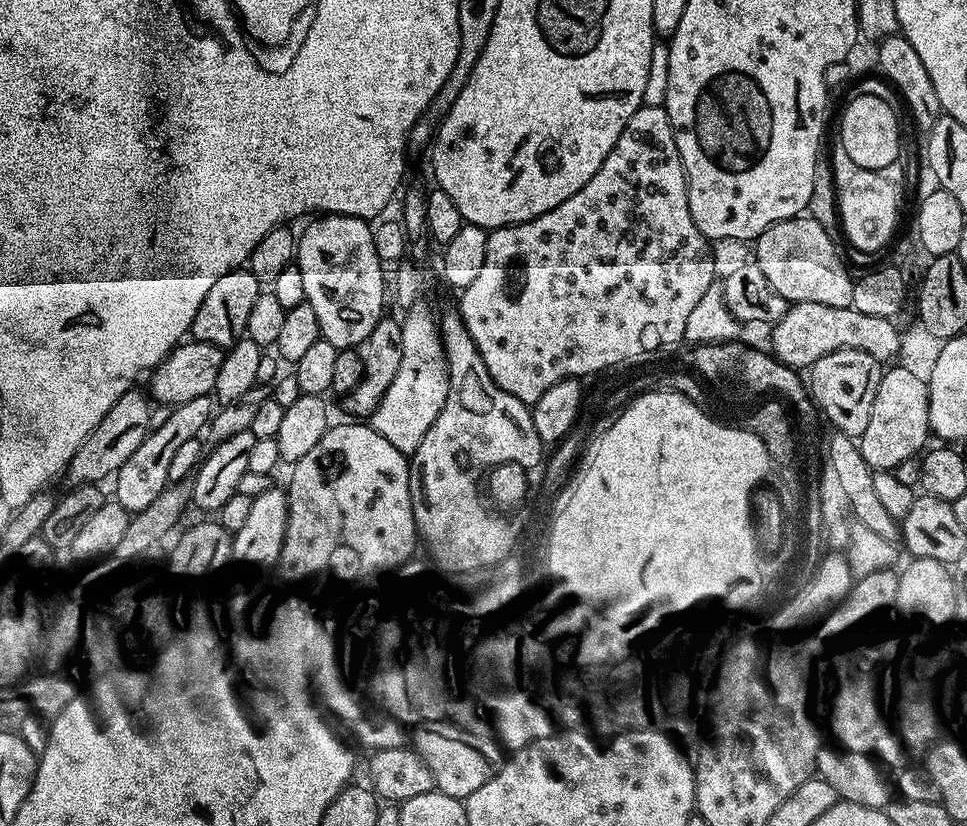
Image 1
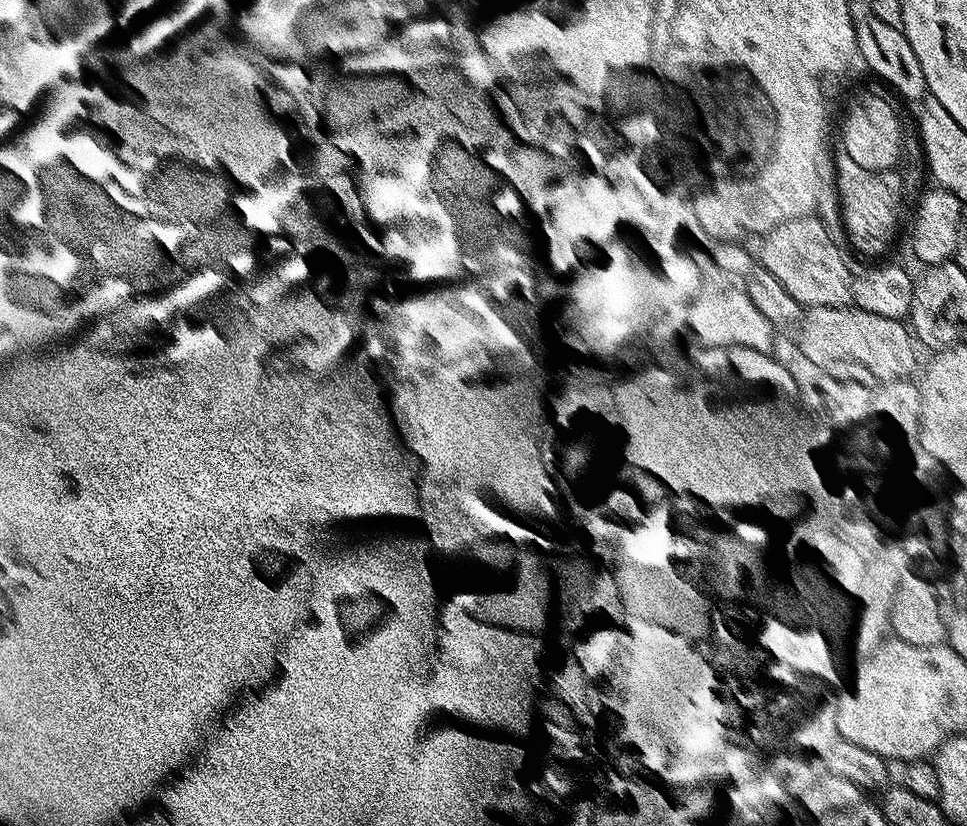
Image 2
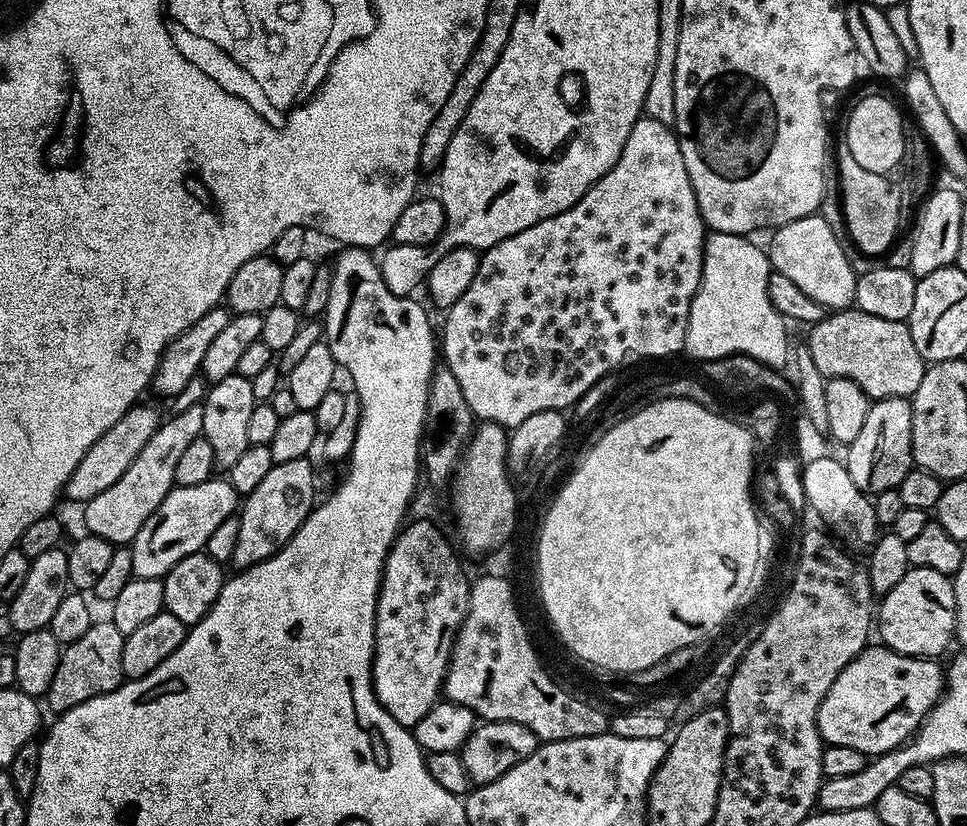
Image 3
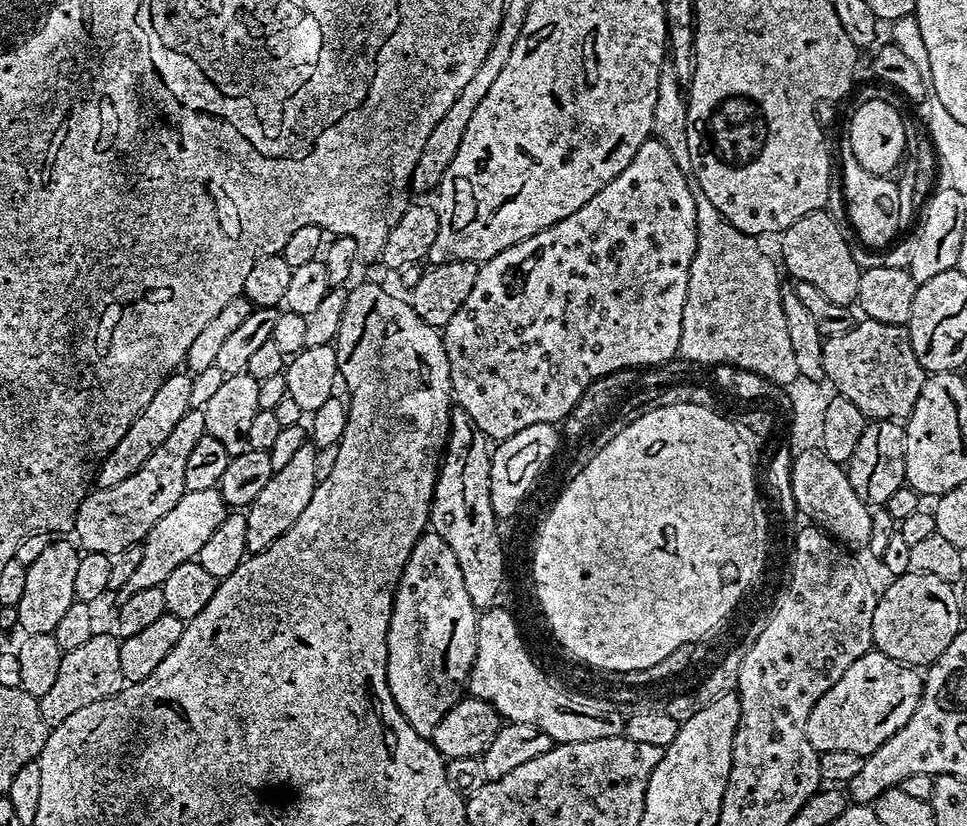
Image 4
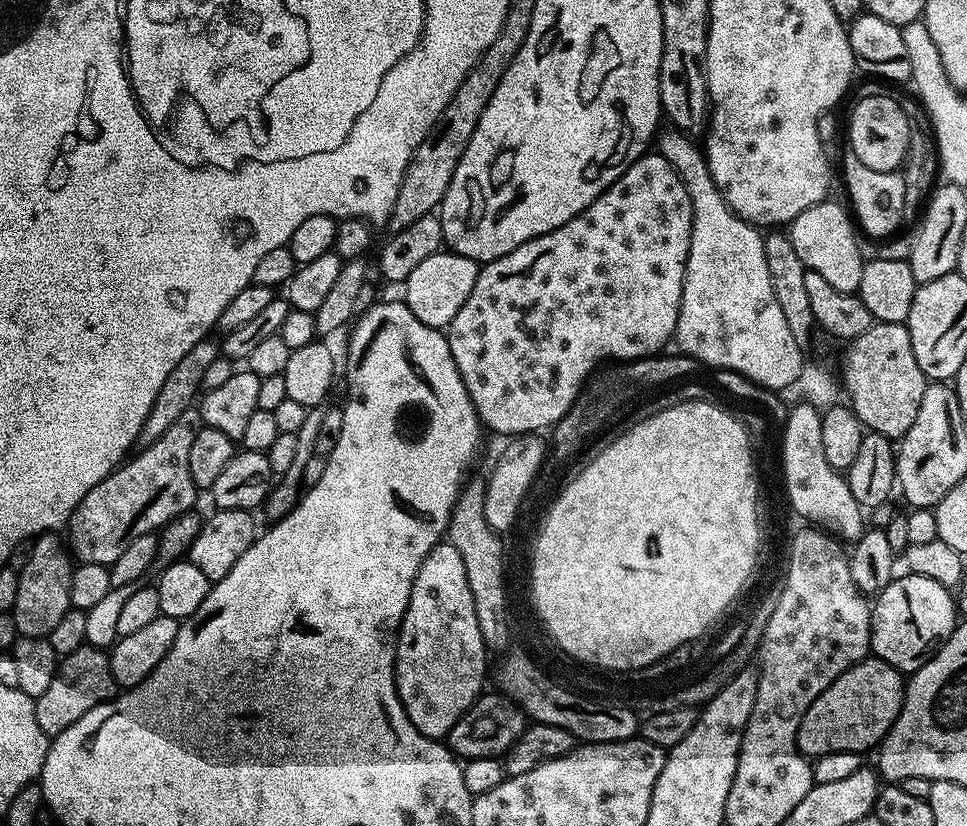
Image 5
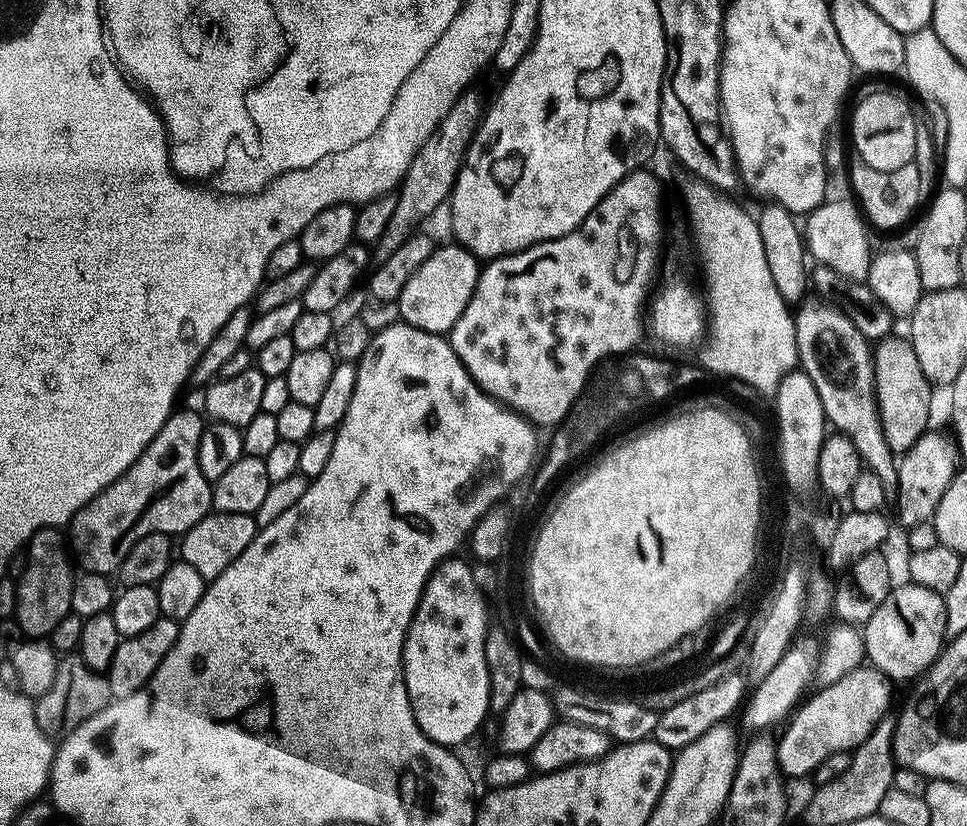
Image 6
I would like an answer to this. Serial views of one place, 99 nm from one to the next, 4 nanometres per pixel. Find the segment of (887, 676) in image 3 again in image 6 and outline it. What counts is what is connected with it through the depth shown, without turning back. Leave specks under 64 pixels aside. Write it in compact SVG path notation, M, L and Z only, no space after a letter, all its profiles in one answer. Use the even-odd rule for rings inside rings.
M861 666L850 670L850 674L838 678L838 682L823 685L819 690L816 690L820 692L814 693L808 701L805 699L791 713L790 719L787 721L787 724L789 723L788 729L781 736L778 736L776 757L780 762L780 770L784 773L785 777L811 777L818 765L826 758L830 758L830 754L852 752L859 748L868 739L868 735L880 725L880 721L889 715L888 703L892 700L891 687L893 688L893 685L888 677L883 676L877 668Z

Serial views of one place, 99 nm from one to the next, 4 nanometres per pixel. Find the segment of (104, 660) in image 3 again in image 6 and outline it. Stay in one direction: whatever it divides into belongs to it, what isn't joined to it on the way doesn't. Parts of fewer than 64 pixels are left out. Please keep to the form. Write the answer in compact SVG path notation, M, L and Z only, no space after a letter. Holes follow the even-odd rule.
M68 654L57 663L54 683L36 701L36 721L49 738L63 738L113 700L107 675L95 672L78 654Z

